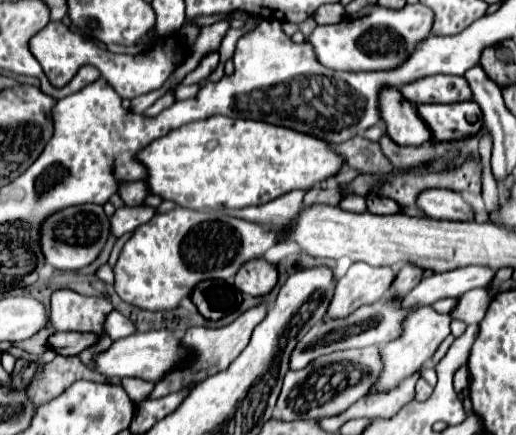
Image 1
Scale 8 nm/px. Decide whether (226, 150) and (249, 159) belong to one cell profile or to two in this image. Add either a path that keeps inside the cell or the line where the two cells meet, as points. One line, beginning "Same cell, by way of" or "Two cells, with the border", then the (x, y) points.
Same cell, by way of (238, 159)

